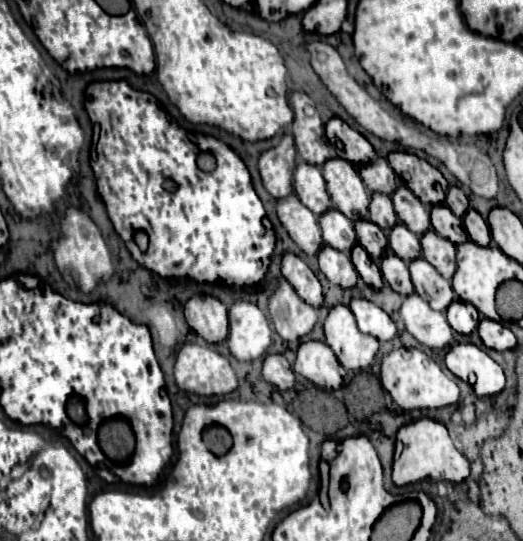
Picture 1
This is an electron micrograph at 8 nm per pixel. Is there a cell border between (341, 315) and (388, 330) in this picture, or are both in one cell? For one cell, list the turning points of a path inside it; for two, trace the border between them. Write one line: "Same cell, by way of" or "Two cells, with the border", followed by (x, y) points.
Two cells, with the border (348, 306), (355, 315), (359, 330), (374, 336), (381, 344)

